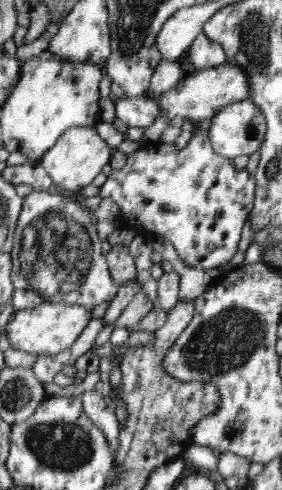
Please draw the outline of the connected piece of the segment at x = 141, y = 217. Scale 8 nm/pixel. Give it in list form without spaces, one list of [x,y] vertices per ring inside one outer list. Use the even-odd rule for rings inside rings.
[[[201,130],[192,131],[192,138],[188,141],[187,147],[184,147],[182,151],[176,150],[176,144],[154,144],[154,147],[148,147],[148,149],[137,150],[134,147],[128,147],[128,155],[126,159],[126,165],[118,171],[112,171],[108,175],[107,181],[102,185],[100,197],[104,201],[112,201],[118,206],[120,206],[120,211],[122,211],[122,217],[120,221],[124,221],[130,229],[136,233],[142,233],[142,231],[148,231],[152,235],[162,235],[166,237],[172,245],[174,245],[180,259],[186,263],[187,266],[194,269],[215,269],[222,268],[225,264],[236,255],[238,251],[238,241],[240,241],[240,233],[242,233],[244,223],[249,217],[251,210],[253,209],[255,203],[255,193],[256,193],[256,181],[254,180],[253,174],[250,169],[244,169],[244,171],[238,171],[234,169],[232,163],[220,163],[224,161],[224,157],[217,155],[212,148],[212,143],[210,142],[208,132]]]

